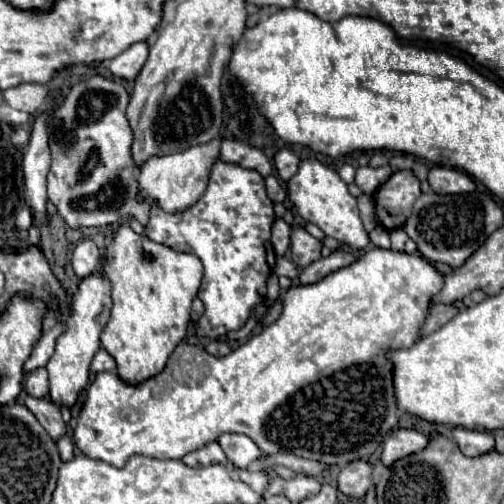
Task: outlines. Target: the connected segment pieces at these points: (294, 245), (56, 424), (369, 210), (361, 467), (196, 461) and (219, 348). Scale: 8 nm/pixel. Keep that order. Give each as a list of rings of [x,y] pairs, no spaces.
[[[295,227],[291,231],[291,261],[297,267],[307,267],[317,259],[321,259],[321,241],[311,237],[303,227]]]
[[[27,397],[25,407],[37,417],[37,421],[43,425],[43,429],[51,435],[53,441],[59,441],[65,435],[67,427],[65,427],[65,423],[61,419],[61,411],[51,401]]]
[[[363,194],[357,198],[357,206],[361,211],[361,219],[363,219],[363,225],[367,231],[373,231],[377,227],[375,223],[375,217],[373,217],[373,197]]]
[[[351,461],[349,465],[345,465],[337,477],[339,481],[339,491],[347,497],[353,499],[361,499],[367,489],[373,485],[371,479],[371,465],[367,461]]]
[[[211,441],[205,447],[191,451],[183,457],[183,463],[189,467],[203,467],[203,465],[211,465],[211,463],[229,463],[223,449],[219,447],[219,443]]]
[[[215,339],[215,341],[209,341],[205,345],[205,351],[211,353],[211,355],[217,355],[217,357],[223,357],[223,355],[227,355],[231,351],[231,347],[229,347],[229,343],[225,339]]]

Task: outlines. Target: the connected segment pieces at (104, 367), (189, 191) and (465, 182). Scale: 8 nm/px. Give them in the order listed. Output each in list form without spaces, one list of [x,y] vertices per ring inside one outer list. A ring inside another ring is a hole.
[[[99,349],[91,361],[91,371],[99,373],[99,371],[115,371],[115,369],[117,369],[115,359],[105,349]]]
[[[217,137],[209,143],[203,143],[203,145],[193,145],[177,155],[149,157],[141,165],[141,173],[139,173],[141,193],[139,193],[139,197],[141,199],[143,197],[155,199],[161,205],[161,209],[165,209],[169,213],[187,209],[189,205],[197,203],[201,199],[201,195],[205,193],[205,189],[209,185],[211,169],[215,165],[215,161],[219,159],[219,151],[221,151],[221,137]]]
[[[431,167],[429,185],[435,193],[441,193],[441,195],[475,191],[473,179],[467,173],[451,167]]]

